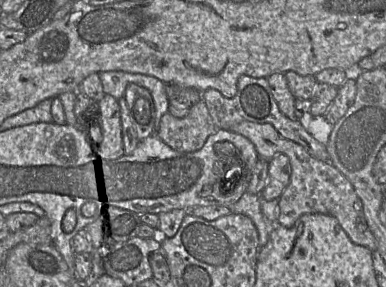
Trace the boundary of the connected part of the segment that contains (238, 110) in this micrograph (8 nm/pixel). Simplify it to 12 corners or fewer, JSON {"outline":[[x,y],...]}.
{"outline":[[242,75],[231,98],[202,98],[217,129],[270,123],[284,138],[329,162],[326,145],[281,112],[265,77]]}

